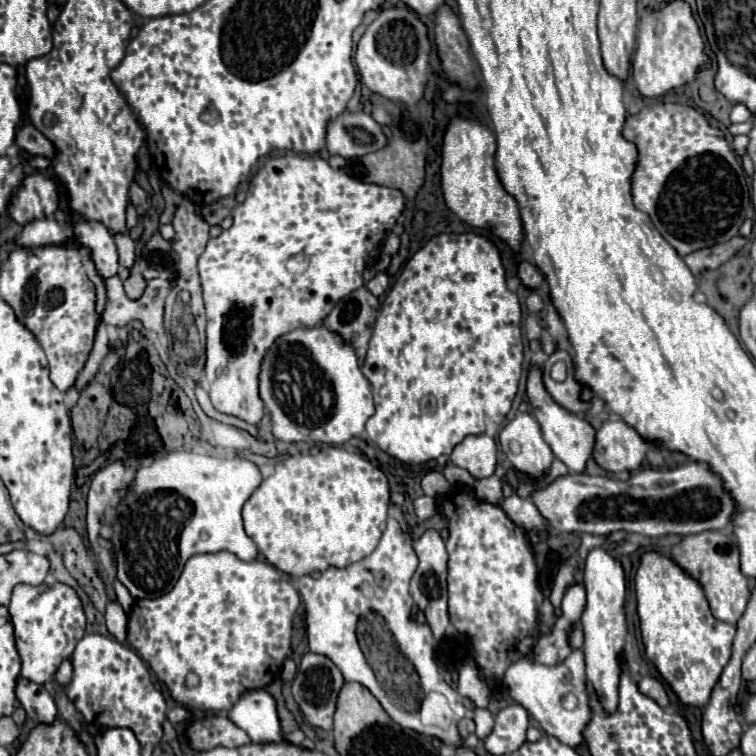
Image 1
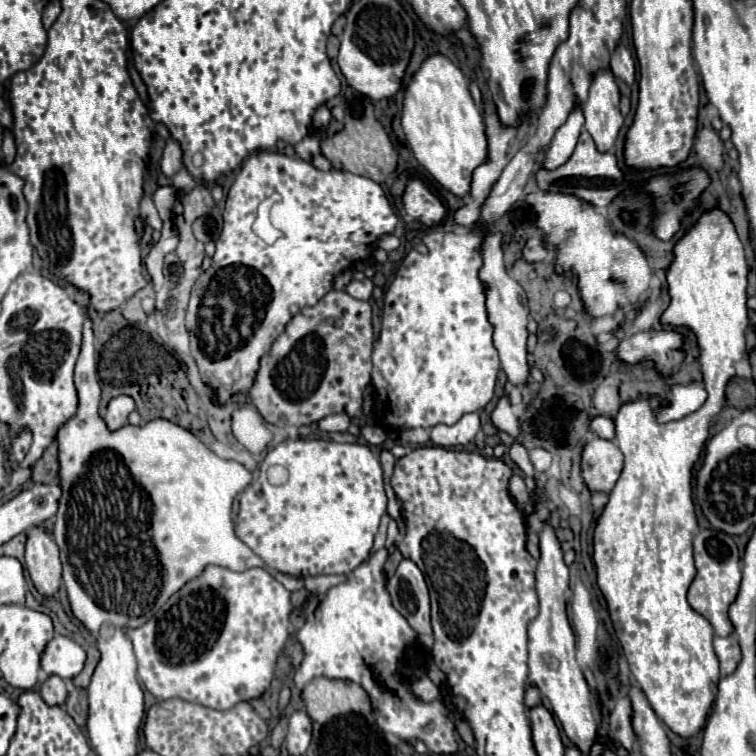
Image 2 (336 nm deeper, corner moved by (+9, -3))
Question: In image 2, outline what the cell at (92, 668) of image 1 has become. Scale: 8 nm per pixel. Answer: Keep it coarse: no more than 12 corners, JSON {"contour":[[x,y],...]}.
{"contour":[[64,635],[44,647],[40,669],[70,681],[86,651]]}

